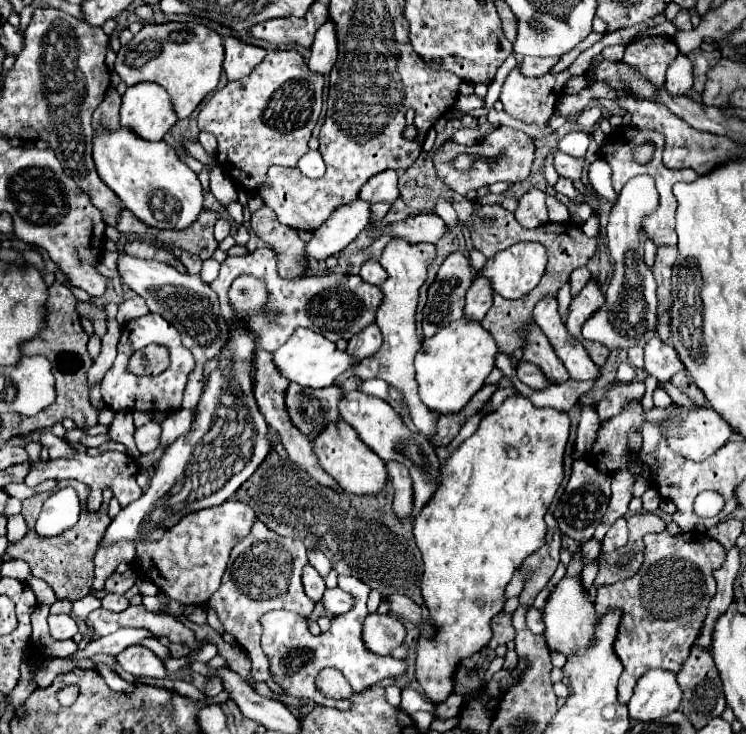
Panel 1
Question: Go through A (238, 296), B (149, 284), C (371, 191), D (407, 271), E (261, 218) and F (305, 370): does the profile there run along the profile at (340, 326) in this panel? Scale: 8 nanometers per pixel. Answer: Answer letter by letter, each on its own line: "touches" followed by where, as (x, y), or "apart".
A: touches (232, 303)
B: touches (219, 304)
C: apart
D: touches (380, 302)
E: touches (277, 268)
F: touches (308, 328)

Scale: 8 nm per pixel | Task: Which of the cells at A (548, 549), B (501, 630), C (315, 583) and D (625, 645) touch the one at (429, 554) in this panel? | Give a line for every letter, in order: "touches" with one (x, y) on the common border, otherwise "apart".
A: touches (544, 540)
B: touches (490, 628)
C: apart
D: apart

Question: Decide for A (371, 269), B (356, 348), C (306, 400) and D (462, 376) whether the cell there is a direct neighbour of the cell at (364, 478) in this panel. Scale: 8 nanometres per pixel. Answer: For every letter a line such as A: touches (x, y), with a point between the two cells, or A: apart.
A: apart
B: apart
C: touches (325, 428)
D: apart

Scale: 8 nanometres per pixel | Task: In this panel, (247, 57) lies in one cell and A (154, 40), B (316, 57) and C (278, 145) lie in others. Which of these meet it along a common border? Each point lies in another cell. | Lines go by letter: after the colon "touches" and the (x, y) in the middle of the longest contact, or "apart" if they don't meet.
A: touches (224, 55)
B: apart
C: touches (250, 71)

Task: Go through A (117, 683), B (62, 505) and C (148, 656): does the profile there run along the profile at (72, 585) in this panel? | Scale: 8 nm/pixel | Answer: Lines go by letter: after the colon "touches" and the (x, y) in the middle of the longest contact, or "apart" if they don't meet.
A: apart
B: touches (66, 529)
C: apart

